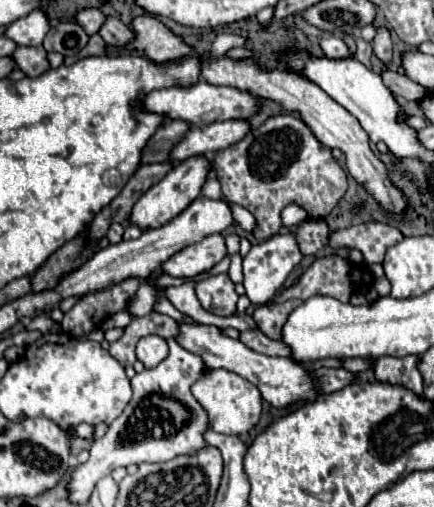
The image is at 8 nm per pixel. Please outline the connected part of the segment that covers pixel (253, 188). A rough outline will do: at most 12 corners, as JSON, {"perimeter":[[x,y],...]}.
{"perimeter":[[294,112],[214,154],[226,200],[268,240],[328,216],[348,176]]}

